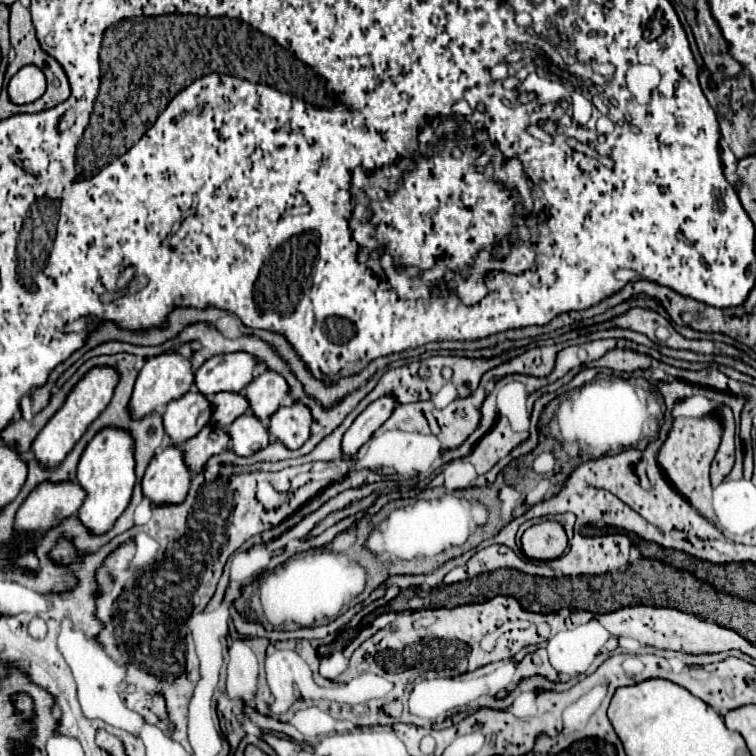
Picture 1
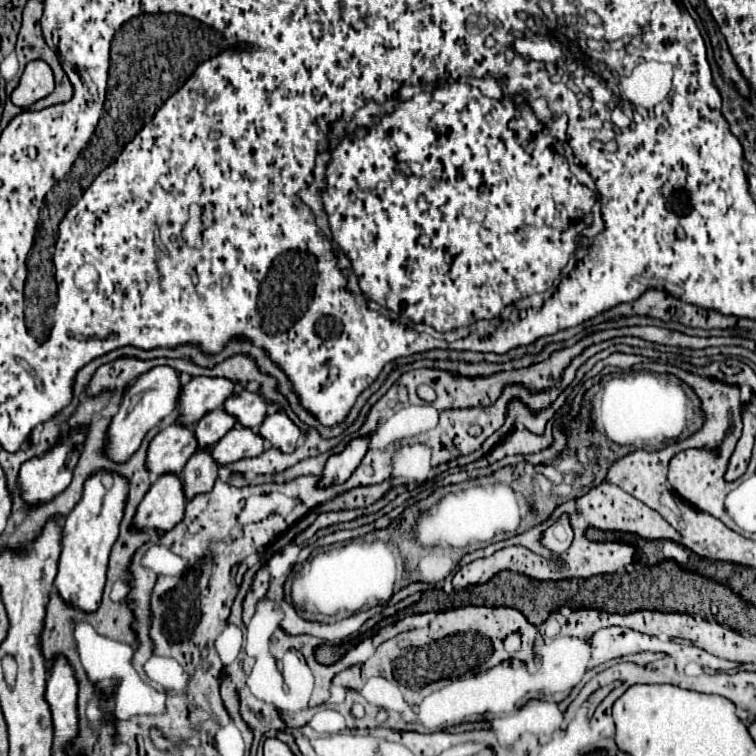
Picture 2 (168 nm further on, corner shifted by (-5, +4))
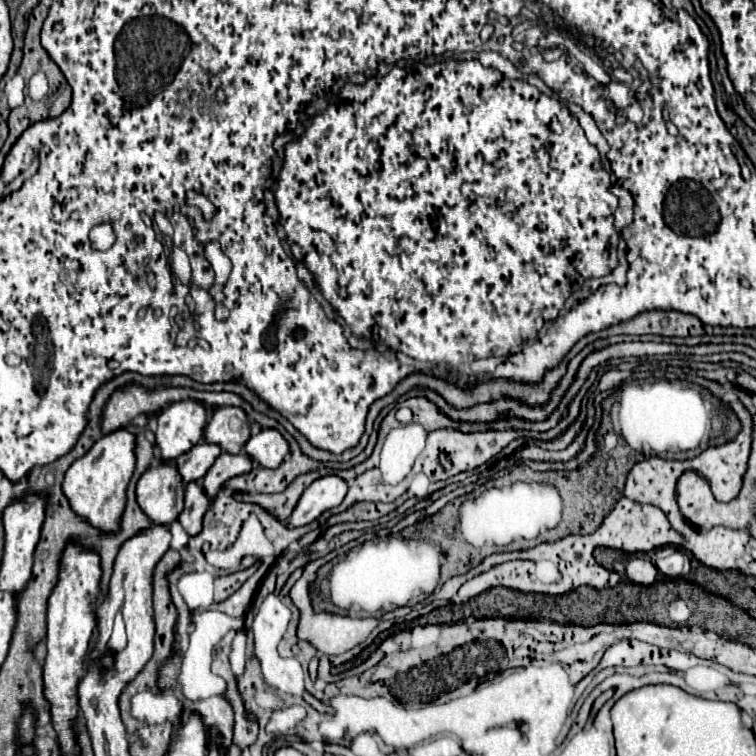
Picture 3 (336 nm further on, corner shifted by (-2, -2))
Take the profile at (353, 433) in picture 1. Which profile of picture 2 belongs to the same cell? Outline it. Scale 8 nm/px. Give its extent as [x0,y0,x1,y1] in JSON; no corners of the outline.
[323,436,371,484]

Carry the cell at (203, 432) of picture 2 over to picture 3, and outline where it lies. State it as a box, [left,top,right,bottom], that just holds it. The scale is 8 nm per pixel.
[176,442,222,484]

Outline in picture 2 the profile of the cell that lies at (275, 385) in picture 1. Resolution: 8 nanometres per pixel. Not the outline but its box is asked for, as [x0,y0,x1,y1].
[223,386,269,430]

